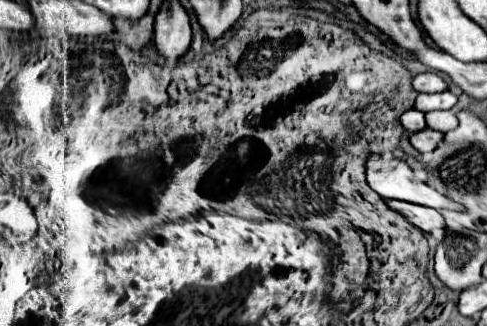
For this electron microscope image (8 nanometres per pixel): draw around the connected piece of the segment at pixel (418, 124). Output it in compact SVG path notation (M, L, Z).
M409 109L409 111L405 111L405 113L401 115L401 125L403 125L405 131L415 133L415 131L425 129L425 117L423 117L423 113L417 111L417 109Z

